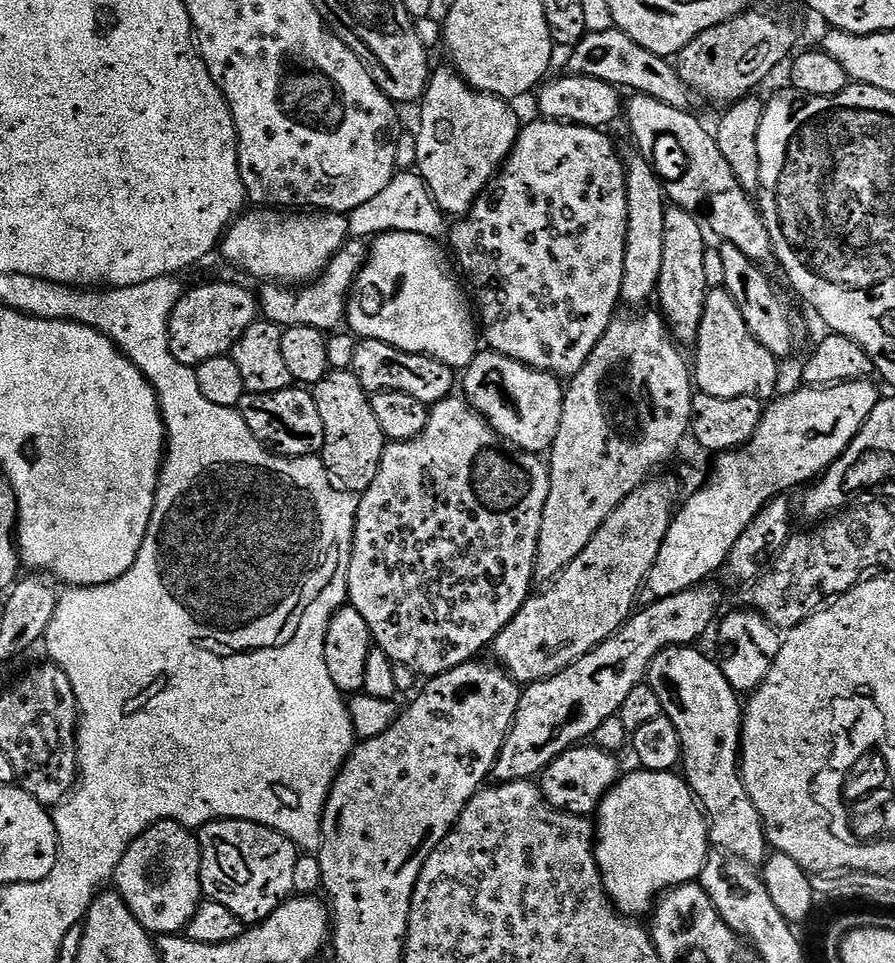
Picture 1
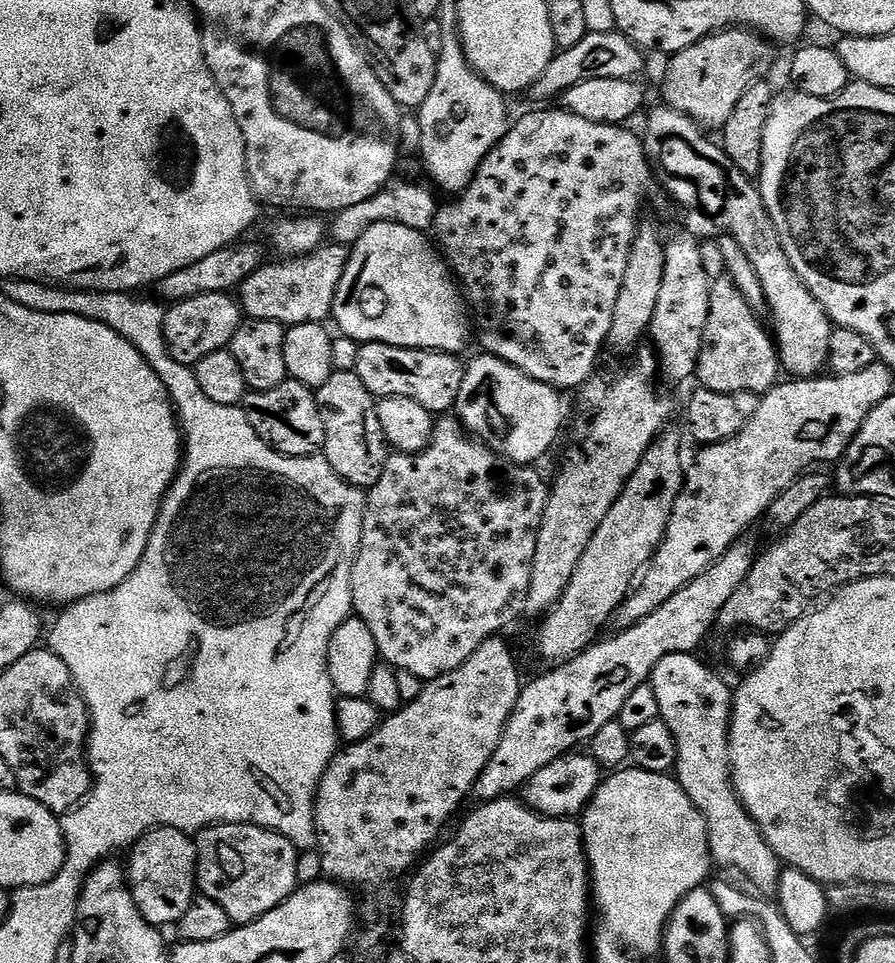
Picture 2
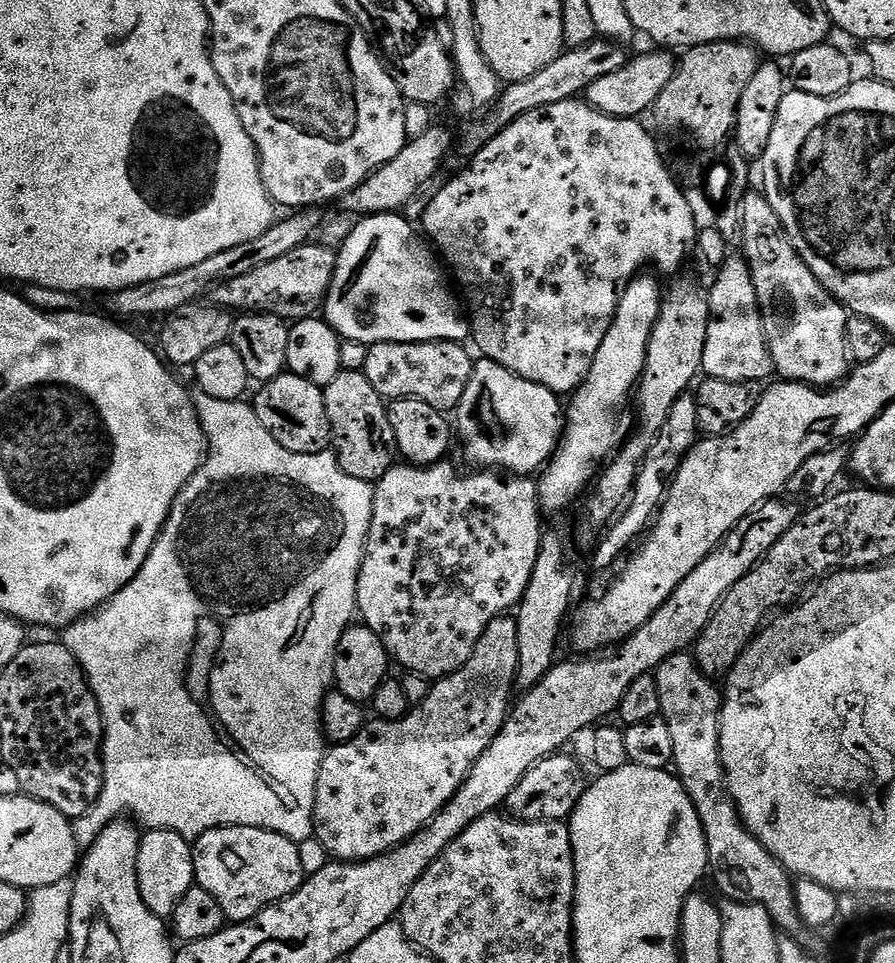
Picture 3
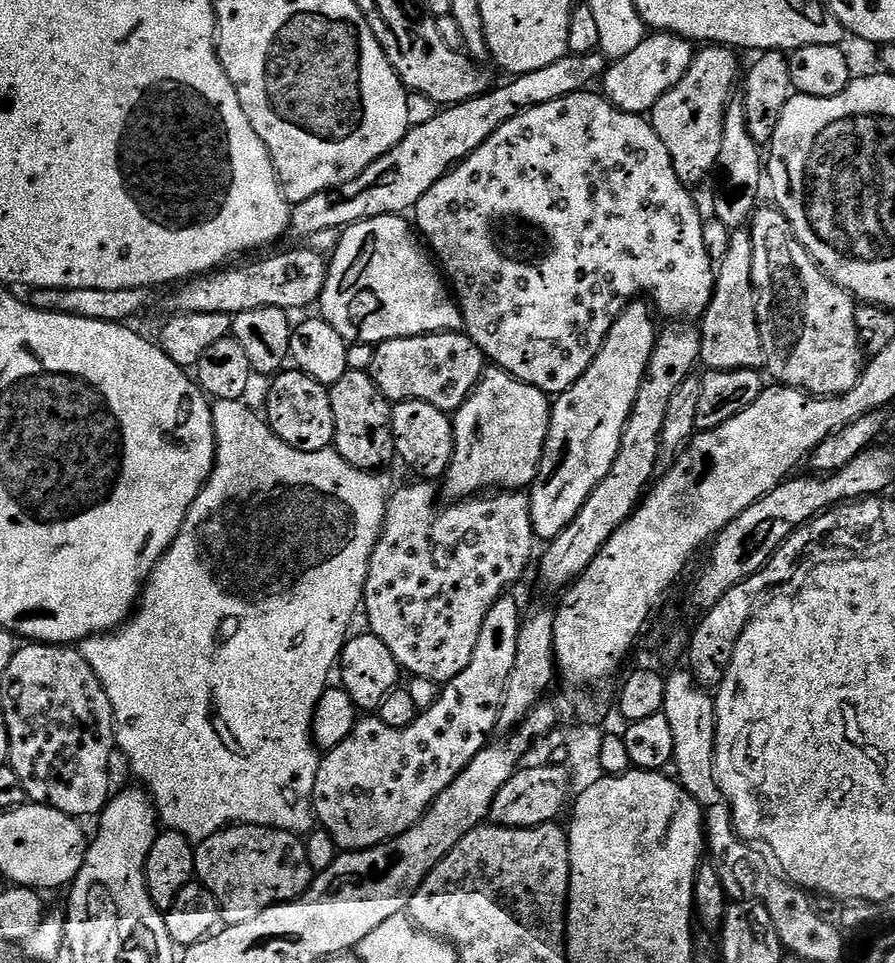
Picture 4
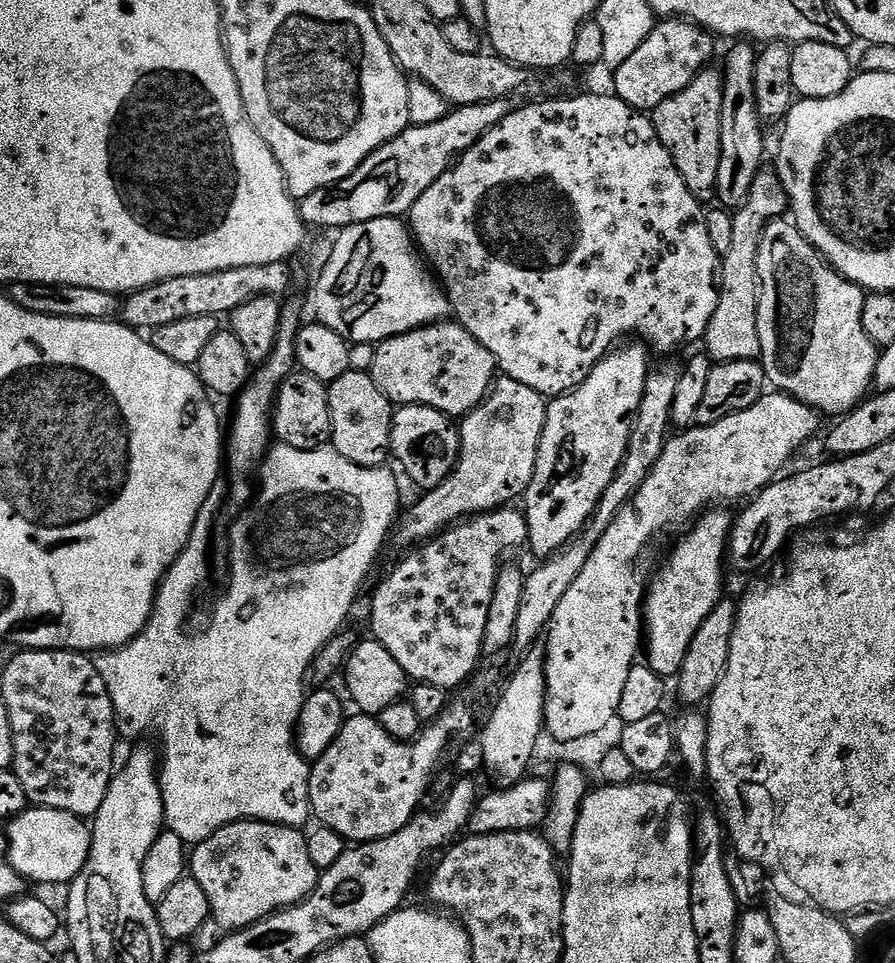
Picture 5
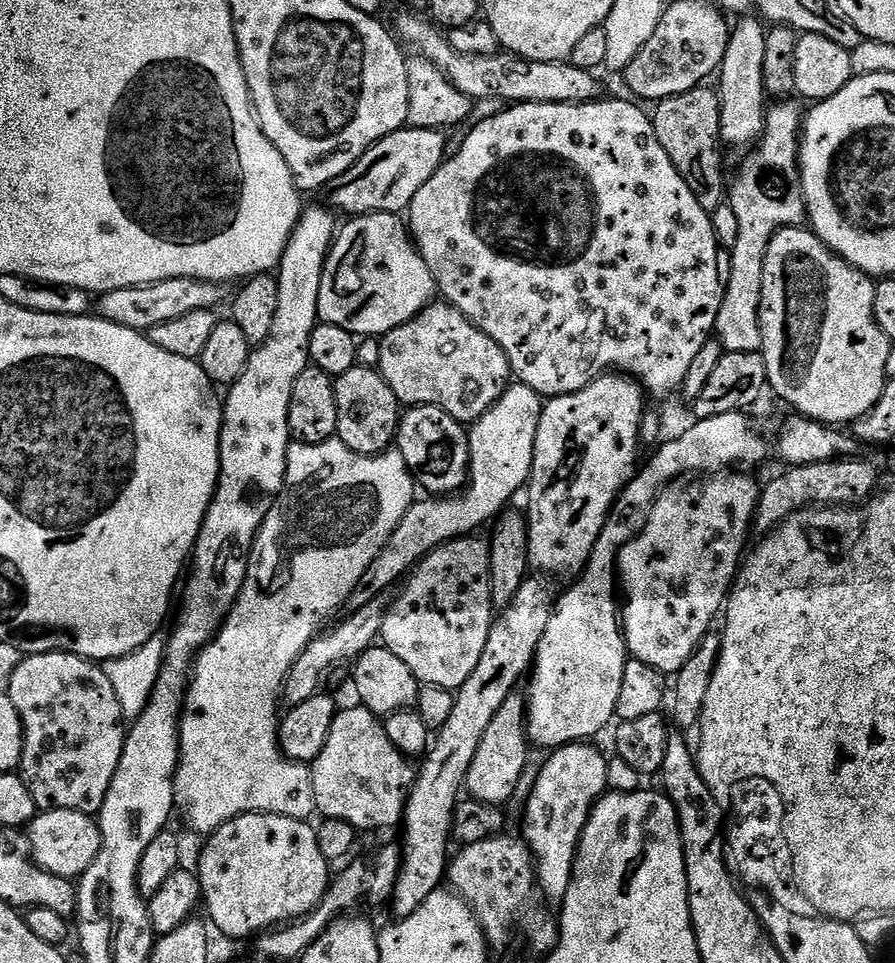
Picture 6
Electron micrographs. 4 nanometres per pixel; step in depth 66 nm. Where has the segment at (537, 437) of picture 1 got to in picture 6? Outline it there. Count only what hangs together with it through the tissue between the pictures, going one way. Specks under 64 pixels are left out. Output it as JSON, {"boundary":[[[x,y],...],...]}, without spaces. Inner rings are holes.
{"boundary":[[[519,382],[509,383],[498,402],[494,402],[494,406],[486,410],[486,414],[482,414],[482,418],[478,418],[468,432],[468,483],[455,494],[424,498],[428,500],[417,499],[408,507],[394,534],[390,534],[386,546],[382,546],[374,562],[366,566],[366,574],[362,574],[358,586],[354,586],[349,594],[346,605],[348,612],[362,610],[362,606],[374,602],[374,598],[385,595],[391,584],[399,585],[402,578],[407,577],[435,548],[471,536],[483,524],[491,525],[519,492],[521,495],[532,475],[534,438],[538,434],[538,422],[543,409],[541,396],[530,390],[530,386]]]}

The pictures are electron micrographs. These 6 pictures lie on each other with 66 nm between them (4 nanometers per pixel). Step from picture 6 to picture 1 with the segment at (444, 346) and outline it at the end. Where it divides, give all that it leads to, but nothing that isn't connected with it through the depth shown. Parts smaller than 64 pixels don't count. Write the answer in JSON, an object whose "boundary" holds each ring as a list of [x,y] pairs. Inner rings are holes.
{"boundary":[[[361,339],[357,343],[350,371],[356,375],[364,391],[369,394],[401,392],[410,394],[410,398],[418,398],[418,402],[429,406],[442,402],[458,388],[457,373],[442,361],[435,360],[432,356],[410,354],[406,350],[398,350],[377,340]]]}

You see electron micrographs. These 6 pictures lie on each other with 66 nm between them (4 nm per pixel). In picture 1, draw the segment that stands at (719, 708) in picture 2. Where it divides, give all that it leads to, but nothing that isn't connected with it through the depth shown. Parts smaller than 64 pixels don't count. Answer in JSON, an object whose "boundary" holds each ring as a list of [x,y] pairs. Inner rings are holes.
{"boundary":[[[699,647],[667,648],[648,668],[646,683],[654,686],[664,715],[674,722],[682,738],[682,775],[708,818],[708,839],[721,852],[760,866],[770,855],[762,814],[754,806],[740,776],[740,736],[744,733],[741,697],[730,686],[719,663],[699,652]]]}

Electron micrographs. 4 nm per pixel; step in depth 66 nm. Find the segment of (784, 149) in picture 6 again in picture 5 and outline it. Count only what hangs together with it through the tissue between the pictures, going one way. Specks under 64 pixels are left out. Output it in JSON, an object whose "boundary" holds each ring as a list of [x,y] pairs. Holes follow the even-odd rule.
{"boundary":[[[762,170],[756,175],[756,181],[750,186],[750,194],[744,207],[732,216],[733,234],[730,250],[722,256],[718,268],[718,310],[706,330],[702,344],[707,355],[716,362],[734,362],[735,360],[755,360],[760,354],[758,338],[758,302],[760,301],[760,279],[758,278],[758,258],[756,251],[760,245],[760,236],[771,220],[781,219],[789,211],[790,201],[780,177],[775,171]]]}

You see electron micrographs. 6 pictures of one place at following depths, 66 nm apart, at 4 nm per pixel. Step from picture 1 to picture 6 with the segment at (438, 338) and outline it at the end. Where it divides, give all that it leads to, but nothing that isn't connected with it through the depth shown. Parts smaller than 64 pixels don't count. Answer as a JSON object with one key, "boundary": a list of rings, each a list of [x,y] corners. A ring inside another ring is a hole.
{"boundary":[[[371,212],[368,216],[357,216],[347,221],[348,225],[342,227],[336,233],[336,239],[332,241],[332,248],[328,251],[328,260],[324,264],[324,273],[322,274],[322,290],[318,290],[318,317],[323,323],[342,326],[342,330],[352,333],[357,338],[379,338],[384,336],[390,330],[402,326],[433,303],[438,289],[426,262],[417,252],[415,243],[410,235],[410,229],[403,219],[395,212]]]}

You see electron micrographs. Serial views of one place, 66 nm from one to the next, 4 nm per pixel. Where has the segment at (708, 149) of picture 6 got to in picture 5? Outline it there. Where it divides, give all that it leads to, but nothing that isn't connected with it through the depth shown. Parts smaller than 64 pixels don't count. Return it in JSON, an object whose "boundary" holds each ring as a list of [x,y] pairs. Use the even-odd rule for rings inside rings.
{"boundary":[[[709,66],[699,72],[678,94],[666,98],[657,108],[653,108],[650,119],[662,146],[670,154],[686,190],[701,202],[710,201],[716,195],[718,182],[718,162],[722,150],[722,94],[724,78],[715,67]]]}

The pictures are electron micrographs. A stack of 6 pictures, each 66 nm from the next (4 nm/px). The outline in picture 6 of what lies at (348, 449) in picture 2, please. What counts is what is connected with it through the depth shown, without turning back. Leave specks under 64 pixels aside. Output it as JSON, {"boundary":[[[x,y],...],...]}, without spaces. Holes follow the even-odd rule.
{"boundary":[[[355,367],[335,377],[338,426],[336,436],[350,450],[363,456],[379,456],[393,447],[396,429],[400,427],[400,399],[380,376],[376,368]]]}

